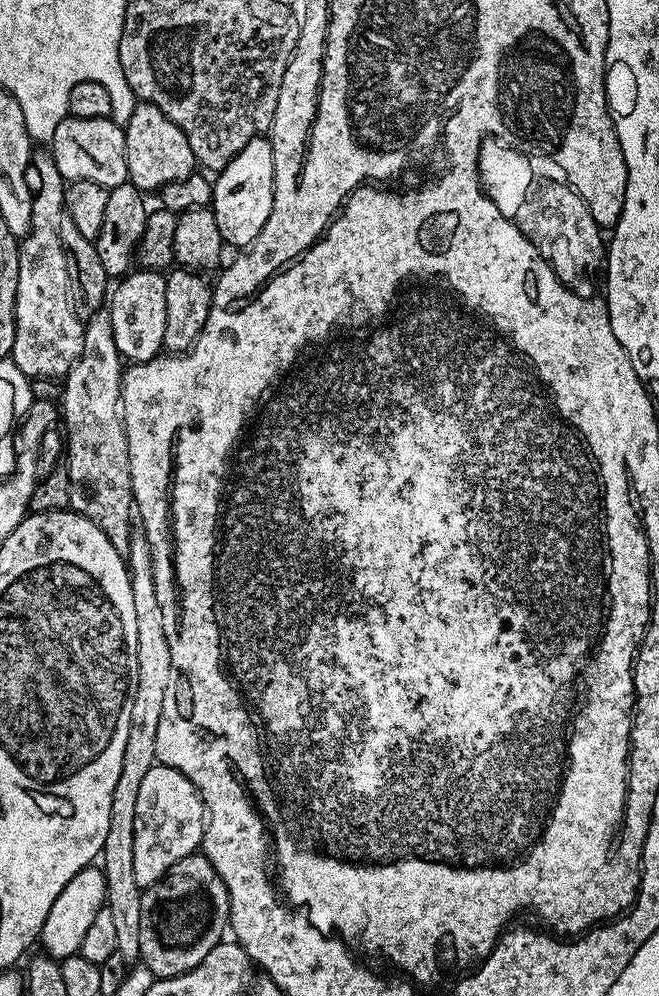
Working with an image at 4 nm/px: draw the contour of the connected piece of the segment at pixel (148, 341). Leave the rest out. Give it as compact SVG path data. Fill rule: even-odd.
M133 270L115 281L106 311L114 326L114 342L125 361L145 364L161 355L166 334L167 281L167 275L160 270Z

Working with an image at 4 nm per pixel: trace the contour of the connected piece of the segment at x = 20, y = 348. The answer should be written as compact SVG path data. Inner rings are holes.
M47 151L35 153L34 176L40 179L40 185L34 188L28 234L19 241L16 329L10 359L24 376L52 380L55 376L67 376L73 362L82 354L85 321L76 313L72 302L72 283L60 237L62 218L66 215L65 178Z

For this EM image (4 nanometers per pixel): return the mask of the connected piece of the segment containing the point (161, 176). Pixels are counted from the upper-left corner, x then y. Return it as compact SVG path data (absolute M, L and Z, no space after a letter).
M143 102L137 103L128 124L125 124L123 129L128 180L141 192L151 194L153 191L152 193L155 193L197 171L198 165L194 158L194 150L190 150L190 142L186 142L186 134L166 114L162 114L158 106Z

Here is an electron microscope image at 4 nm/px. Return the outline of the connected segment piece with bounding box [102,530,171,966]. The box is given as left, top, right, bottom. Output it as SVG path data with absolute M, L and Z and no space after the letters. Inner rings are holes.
M133 531L130 542L128 543L128 551L126 553L126 563L128 565L128 577L130 578L130 590L134 594L134 619L138 625L138 686L132 694L134 696L134 707L130 709L130 735L126 737L126 754L122 754L122 774L118 774L118 782L114 785L114 802L110 802L110 830L106 830L106 842L104 843L104 851L102 853L102 869L105 876L105 894L107 896L106 906L110 910L116 937L118 938L118 946L116 951L122 954L122 958L130 966L135 965L140 960L140 947L138 946L138 925L142 919L142 890L138 886L138 881L134 878L134 809L138 803L138 789L142 786L142 781L146 779L146 773L151 770L153 764L157 763L156 759L156 739L158 738L158 722L162 719L162 701L165 699L166 686L169 685L170 675L170 645L166 640L165 624L162 622L162 611L158 604L158 595L154 584L154 562L151 561L150 544L147 542L144 531Z

